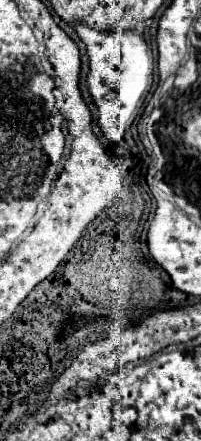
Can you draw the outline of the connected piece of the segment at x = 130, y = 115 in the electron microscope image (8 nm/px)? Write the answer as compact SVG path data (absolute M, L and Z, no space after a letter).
M82 23L74 27L80 39L86 43L90 57L90 73L88 73L88 89L98 107L98 125L104 137L112 143L122 143L122 135L126 127L140 115L144 107L144 97L152 87L152 51L146 47L146 41L136 33L102 33L90 29Z

